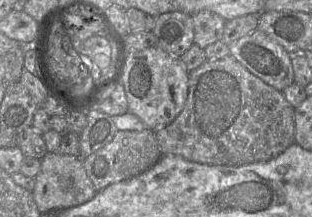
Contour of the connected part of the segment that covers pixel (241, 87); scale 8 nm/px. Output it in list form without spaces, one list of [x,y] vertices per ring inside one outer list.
[[[232,55],[206,60],[189,72],[189,92],[183,110],[169,125],[156,130],[157,142],[164,154],[174,154],[196,163],[241,166],[272,160],[295,142],[295,108],[282,91],[252,74]]]

